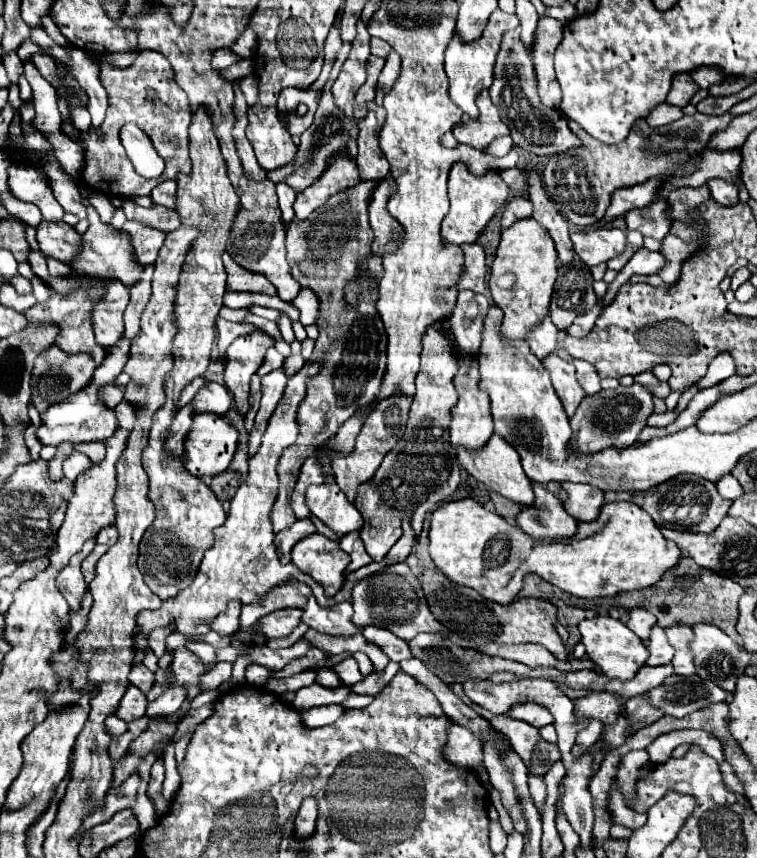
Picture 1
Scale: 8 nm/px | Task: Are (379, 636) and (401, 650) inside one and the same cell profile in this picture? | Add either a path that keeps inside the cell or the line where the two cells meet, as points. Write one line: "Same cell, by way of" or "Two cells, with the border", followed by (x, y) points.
Same cell, by way of (392, 642)

